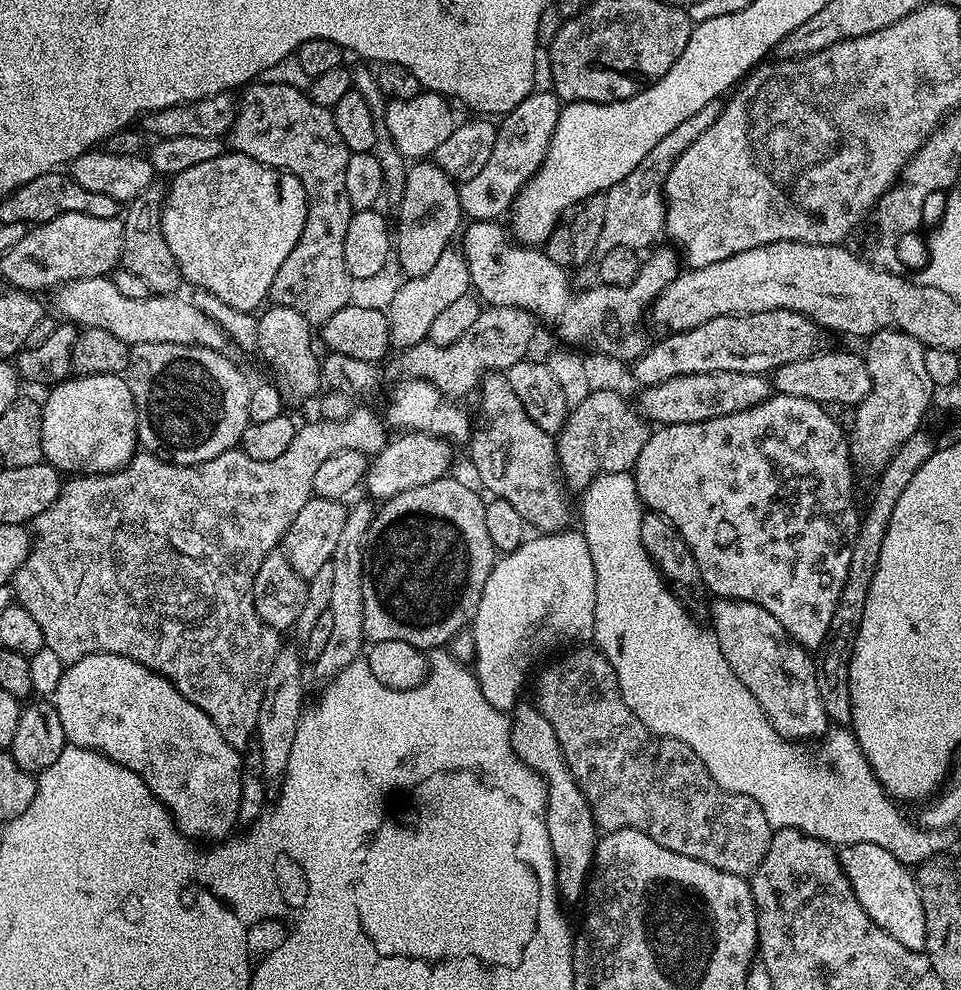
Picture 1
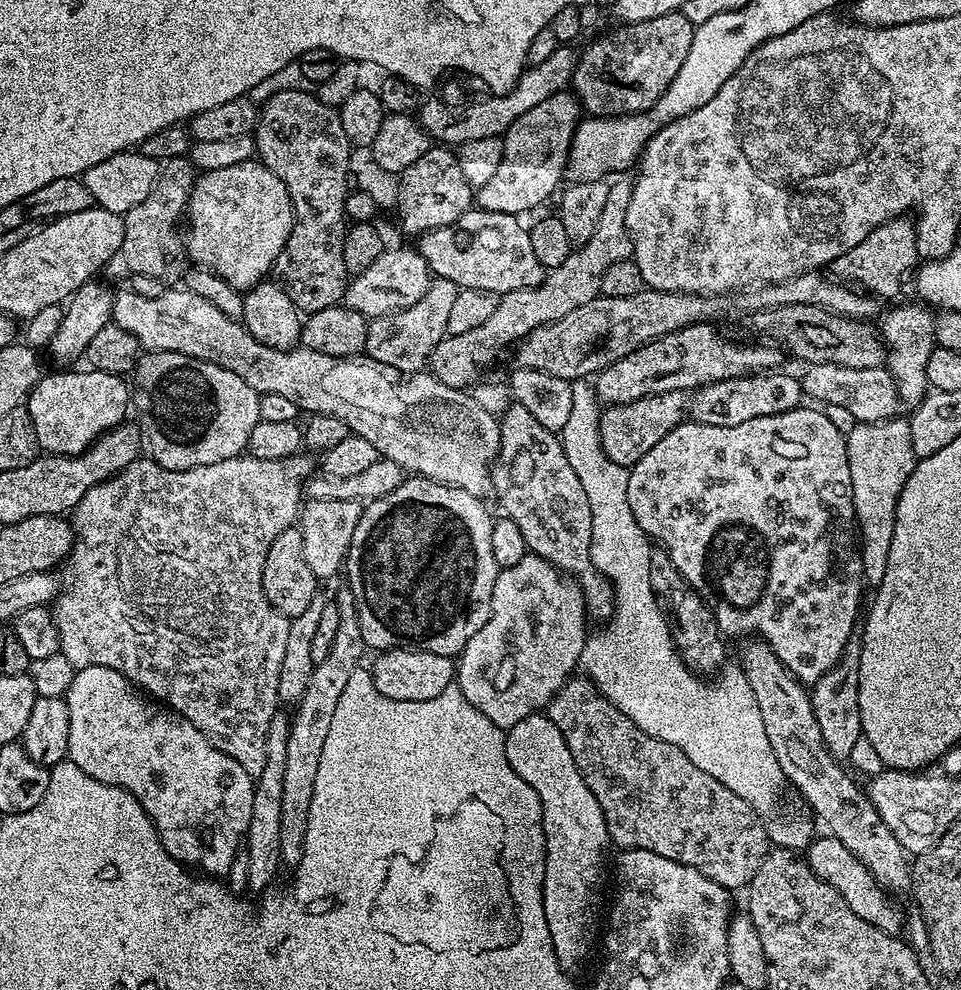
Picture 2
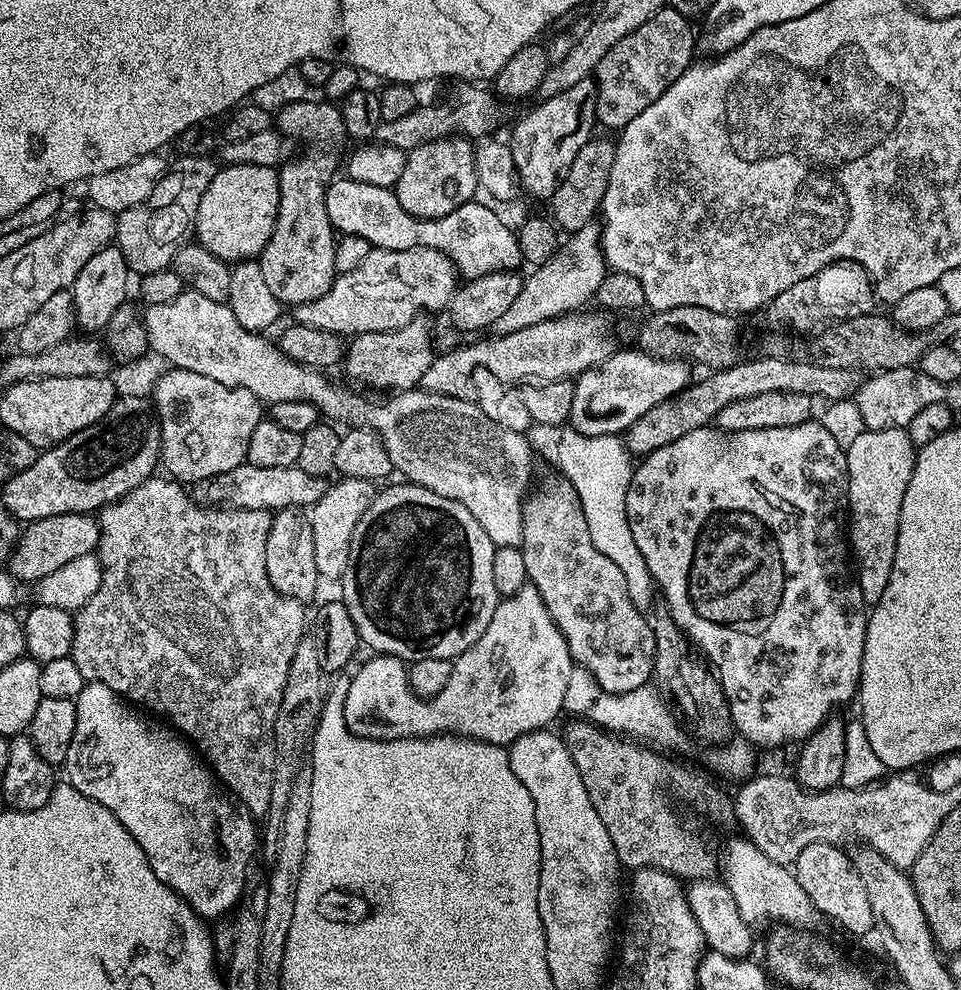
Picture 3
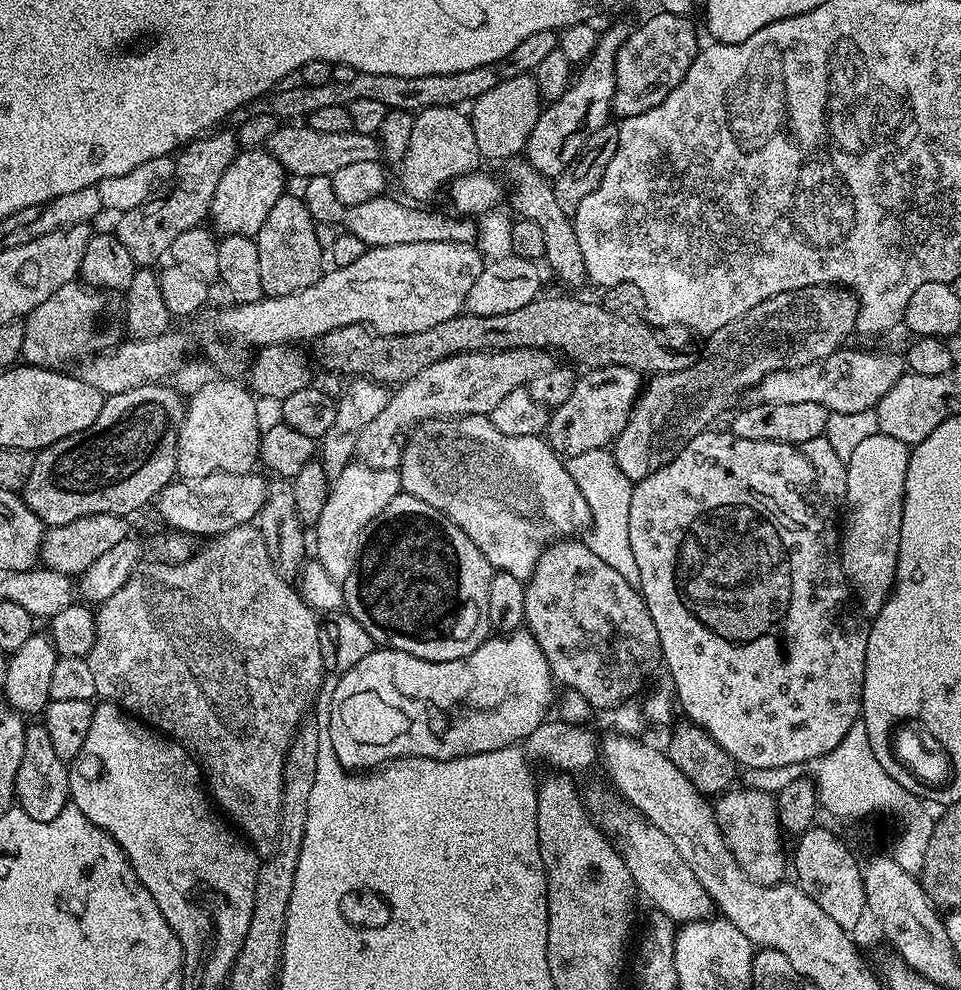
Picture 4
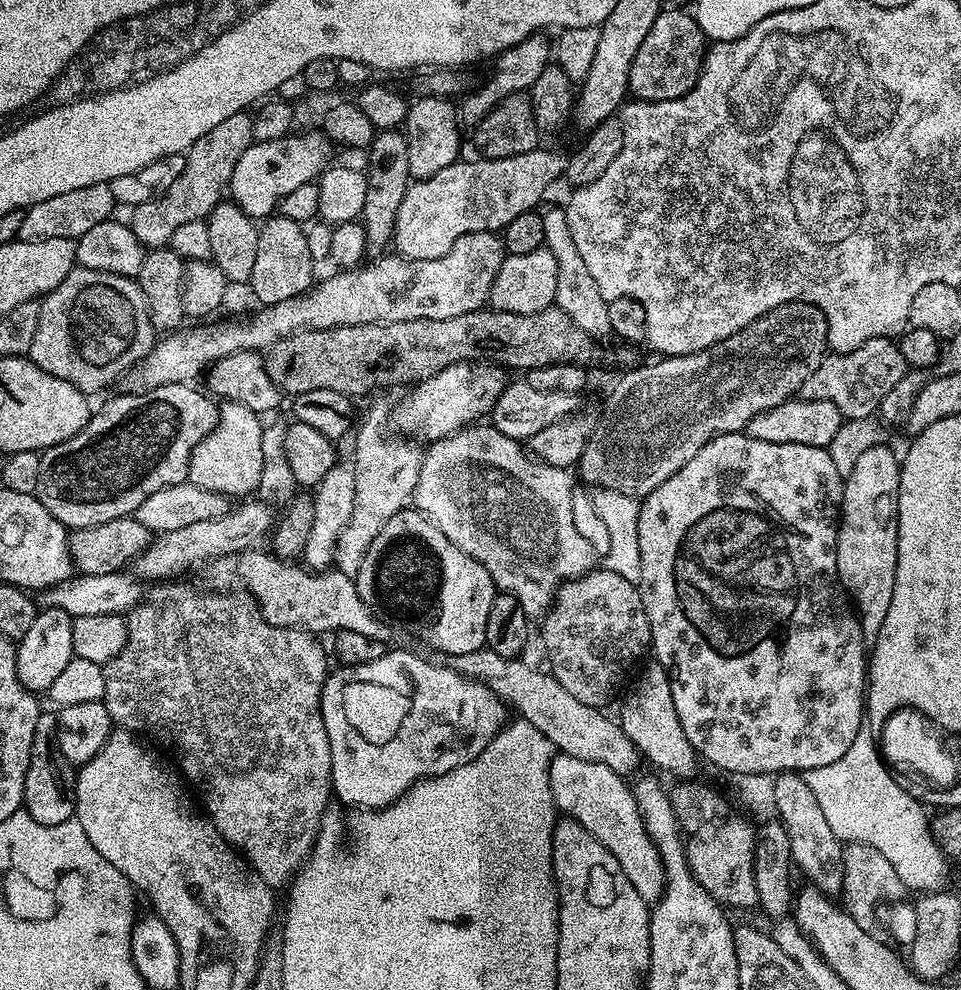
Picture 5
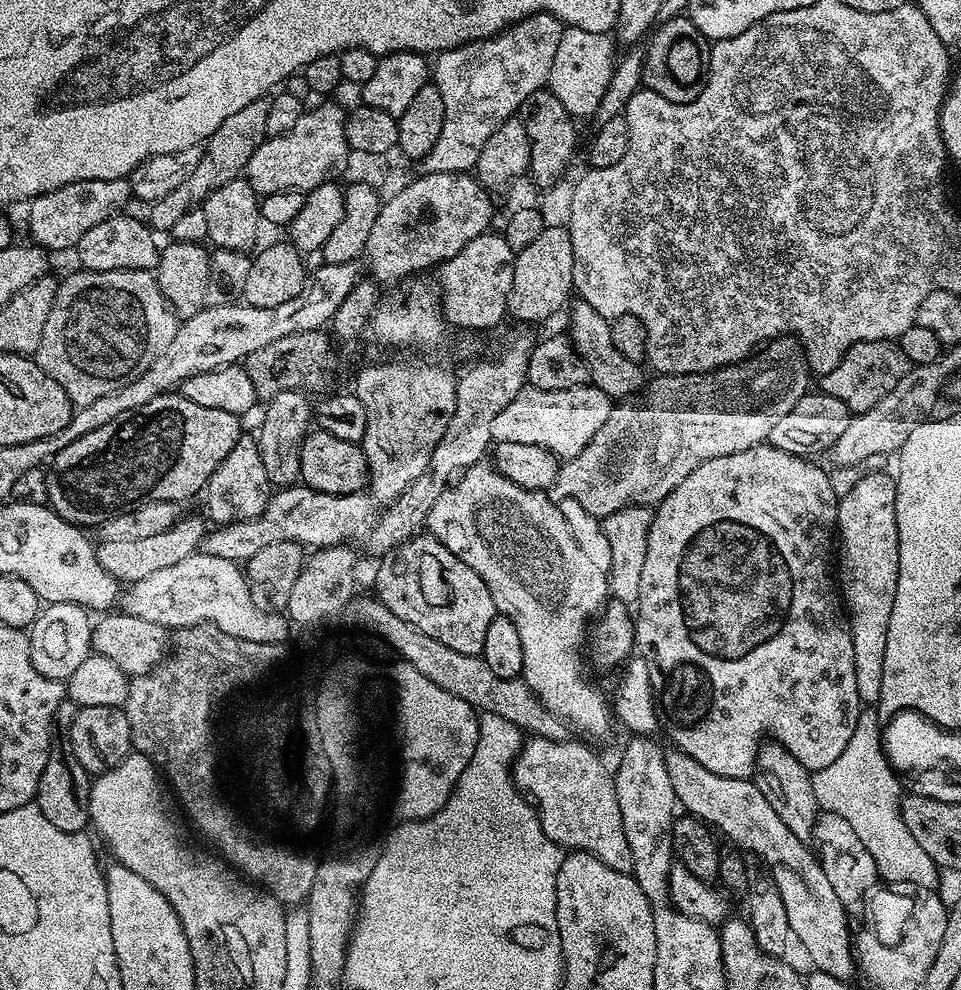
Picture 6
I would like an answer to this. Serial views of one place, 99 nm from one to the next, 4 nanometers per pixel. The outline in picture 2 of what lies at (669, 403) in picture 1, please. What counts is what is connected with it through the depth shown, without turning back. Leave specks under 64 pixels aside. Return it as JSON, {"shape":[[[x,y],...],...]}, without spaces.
{"shape":[[[768,370],[763,374],[739,376],[703,384],[693,391],[686,412],[697,424],[706,426],[739,426],[750,418],[766,418],[766,414],[782,414],[786,410],[801,407],[805,399],[801,381],[785,370]]]}

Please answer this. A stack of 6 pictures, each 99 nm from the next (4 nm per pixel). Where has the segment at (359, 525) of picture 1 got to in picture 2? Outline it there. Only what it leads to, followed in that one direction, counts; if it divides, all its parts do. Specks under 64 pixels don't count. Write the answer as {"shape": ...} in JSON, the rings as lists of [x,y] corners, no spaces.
{"shape":[[[341,587],[340,593],[334,597],[338,610],[338,631],[334,642],[330,645],[330,654],[322,658],[322,662],[314,665],[310,674],[310,683],[306,686],[306,694],[302,694],[299,704],[295,705],[288,725],[288,741],[286,742],[286,775],[282,777],[282,826],[280,827],[280,859],[285,865],[299,864],[304,853],[304,842],[308,833],[310,802],[314,798],[314,778],[318,774],[318,762],[322,762],[322,746],[326,746],[326,734],[330,734],[330,722],[334,722],[334,710],[338,710],[338,698],[342,698],[342,690],[346,690],[346,682],[350,682],[350,674],[361,667],[360,660],[366,653],[366,645],[362,638],[362,626],[358,626],[358,610],[356,596],[351,588]]]}

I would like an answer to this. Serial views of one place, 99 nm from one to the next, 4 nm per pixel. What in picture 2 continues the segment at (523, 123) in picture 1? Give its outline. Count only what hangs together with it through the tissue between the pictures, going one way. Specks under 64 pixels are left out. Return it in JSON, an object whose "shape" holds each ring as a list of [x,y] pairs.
{"shape":[[[568,90],[550,94],[550,98],[526,110],[504,133],[504,157],[498,162],[498,170],[494,170],[490,182],[475,189],[475,207],[516,217],[520,210],[549,203],[561,187],[560,179],[565,179],[568,151],[581,119],[580,101]]]}

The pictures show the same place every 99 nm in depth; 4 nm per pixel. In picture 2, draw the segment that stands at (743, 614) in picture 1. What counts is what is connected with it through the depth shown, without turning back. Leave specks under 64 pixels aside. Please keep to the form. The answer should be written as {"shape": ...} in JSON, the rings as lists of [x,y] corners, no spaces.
{"shape":[[[761,640],[753,641],[743,650],[740,667],[754,692],[770,748],[785,781],[800,792],[813,812],[815,835],[838,838],[870,870],[882,888],[892,892],[909,891],[912,875],[907,855],[886,824],[880,822],[867,793],[858,788],[843,769],[845,767],[824,749],[822,732],[814,718],[807,687],[785,668],[768,644]]]}

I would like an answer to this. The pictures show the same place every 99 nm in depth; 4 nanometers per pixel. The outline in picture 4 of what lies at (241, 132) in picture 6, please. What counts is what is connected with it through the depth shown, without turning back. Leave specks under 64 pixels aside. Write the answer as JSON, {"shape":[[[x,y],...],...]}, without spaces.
{"shape":[[[220,131],[201,135],[183,145],[176,160],[176,175],[167,191],[142,206],[134,206],[134,210],[119,213],[117,220],[120,221],[114,227],[114,234],[138,266],[159,265],[168,256],[178,234],[201,227],[209,219],[214,190],[218,190],[218,181],[226,174],[226,166],[234,162],[238,151],[237,133]]]}

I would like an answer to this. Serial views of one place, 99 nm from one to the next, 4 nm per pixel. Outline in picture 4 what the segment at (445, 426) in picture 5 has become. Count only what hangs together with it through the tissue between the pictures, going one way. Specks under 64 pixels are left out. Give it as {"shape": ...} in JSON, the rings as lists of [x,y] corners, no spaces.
{"shape":[[[512,348],[509,352],[459,352],[450,358],[442,358],[442,362],[434,362],[434,366],[426,366],[422,374],[399,385],[389,395],[382,414],[362,426],[354,441],[355,459],[374,470],[399,469],[402,437],[413,426],[437,418],[488,416],[494,406],[498,406],[498,402],[510,394],[510,390],[525,387],[538,378],[538,374],[554,367],[552,356],[551,351],[542,348]]]}

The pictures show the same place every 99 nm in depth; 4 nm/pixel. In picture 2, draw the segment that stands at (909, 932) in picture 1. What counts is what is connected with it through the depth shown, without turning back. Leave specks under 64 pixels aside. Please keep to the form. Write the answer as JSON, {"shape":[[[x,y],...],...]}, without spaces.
{"shape":[[[816,836],[806,849],[806,859],[810,870],[814,870],[814,874],[818,874],[818,878],[822,878],[822,882],[834,886],[834,890],[838,890],[838,894],[842,894],[842,902],[846,902],[846,906],[850,906],[850,910],[854,910],[854,914],[858,914],[858,918],[870,922],[870,926],[883,932],[896,934],[901,931],[902,914],[900,918],[899,910],[892,905],[890,898],[892,896],[881,887],[870,870],[838,838]]]}

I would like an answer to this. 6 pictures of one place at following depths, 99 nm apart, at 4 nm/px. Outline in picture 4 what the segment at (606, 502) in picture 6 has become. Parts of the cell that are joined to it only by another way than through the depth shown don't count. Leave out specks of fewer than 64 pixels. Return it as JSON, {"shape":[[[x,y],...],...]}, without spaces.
{"shape":[[[819,284],[818,286],[810,286],[809,288],[799,288],[798,290],[786,290],[782,294],[778,294],[774,298],[770,298],[766,302],[762,302],[758,306],[754,306],[754,310],[750,310],[742,318],[734,318],[734,322],[729,322],[728,325],[722,326],[722,330],[711,333],[707,337],[708,345],[705,346],[705,356],[693,359],[690,366],[686,366],[677,372],[661,372],[653,375],[652,380],[643,385],[640,397],[636,400],[632,407],[632,414],[628,417],[628,422],[624,429],[621,430],[619,436],[614,441],[614,455],[616,464],[624,473],[626,478],[630,478],[633,482],[646,478],[654,470],[658,470],[662,466],[666,466],[666,462],[670,462],[673,458],[681,452],[684,447],[690,443],[691,440],[698,434],[709,431],[713,427],[712,424],[724,411],[728,408],[728,403],[732,399],[743,397],[745,391],[754,388],[758,382],[762,382],[762,378],[766,378],[766,374],[770,374],[779,368],[797,368],[798,366],[810,366],[810,362],[818,362],[822,358],[826,358],[830,354],[834,354],[837,350],[845,347],[848,335],[853,335],[856,326],[856,315],[860,312],[860,305],[856,303],[856,297],[852,295],[849,289],[843,286],[825,286]]]}

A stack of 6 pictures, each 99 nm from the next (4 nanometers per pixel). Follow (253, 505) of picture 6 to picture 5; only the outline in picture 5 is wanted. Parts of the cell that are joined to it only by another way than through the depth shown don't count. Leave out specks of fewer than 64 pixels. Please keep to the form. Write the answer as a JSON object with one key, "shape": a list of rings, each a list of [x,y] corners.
{"shape":[[[233,400],[221,403],[214,430],[198,442],[190,458],[187,483],[202,486],[202,490],[214,490],[218,494],[235,498],[248,498],[256,492],[262,478],[262,434],[265,425],[250,406],[242,406]]]}

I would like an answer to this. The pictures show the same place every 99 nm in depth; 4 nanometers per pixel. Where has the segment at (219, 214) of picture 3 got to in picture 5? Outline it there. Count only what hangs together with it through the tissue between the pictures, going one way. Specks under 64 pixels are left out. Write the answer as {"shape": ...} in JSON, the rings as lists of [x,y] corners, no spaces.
{"shape":[[[320,130],[299,132],[274,138],[274,142],[257,140],[248,147],[246,154],[242,154],[242,158],[238,158],[238,166],[234,166],[234,174],[228,183],[228,192],[231,203],[237,204],[247,216],[267,218],[273,215],[286,194],[298,190],[298,186],[319,181],[325,168],[329,167],[333,141]]]}

